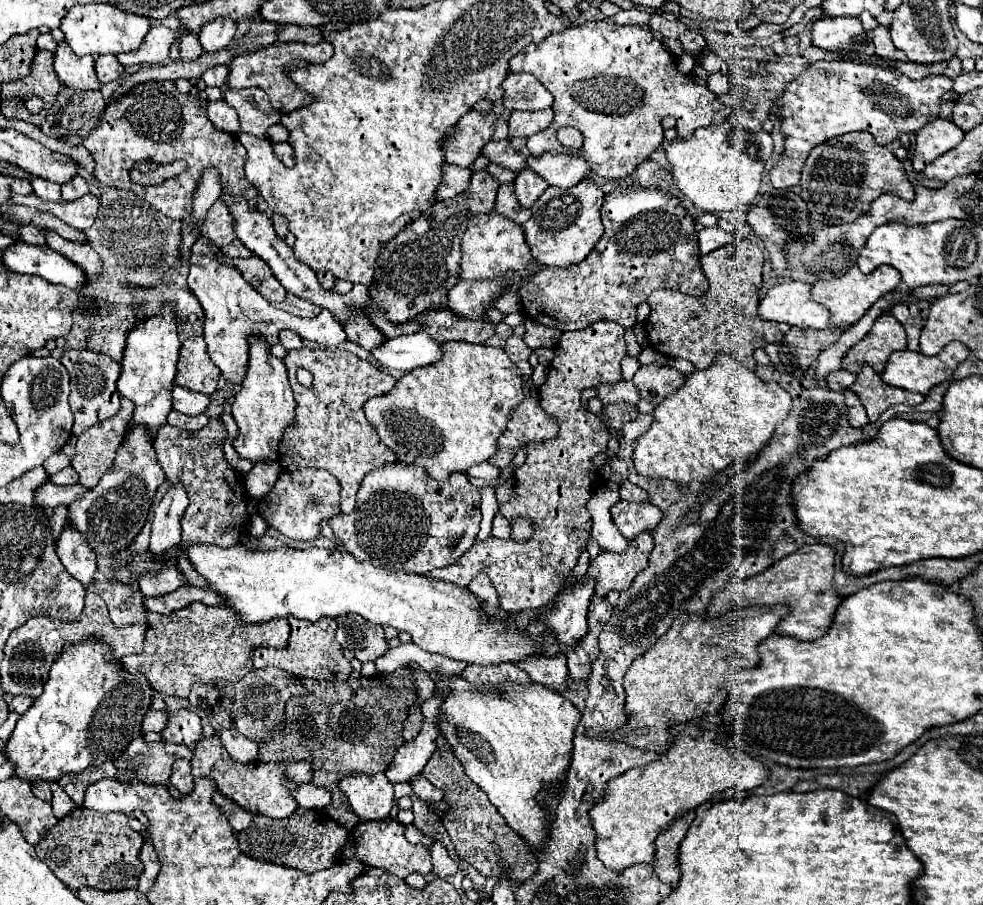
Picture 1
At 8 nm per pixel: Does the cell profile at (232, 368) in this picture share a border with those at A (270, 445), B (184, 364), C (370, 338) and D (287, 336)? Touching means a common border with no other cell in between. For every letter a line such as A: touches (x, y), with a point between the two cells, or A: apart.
A: touches (248, 356)
B: touches (209, 356)
C: touches (345, 333)
D: touches (289, 329)

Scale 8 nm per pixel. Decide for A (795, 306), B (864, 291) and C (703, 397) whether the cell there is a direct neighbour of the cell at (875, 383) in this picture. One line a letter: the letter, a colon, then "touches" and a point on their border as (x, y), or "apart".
A: apart
B: apart
C: apart

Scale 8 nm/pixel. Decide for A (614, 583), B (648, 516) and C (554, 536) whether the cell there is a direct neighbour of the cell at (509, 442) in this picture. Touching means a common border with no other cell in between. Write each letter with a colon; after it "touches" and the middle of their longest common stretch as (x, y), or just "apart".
A: apart
B: apart
C: touches (549, 415)

